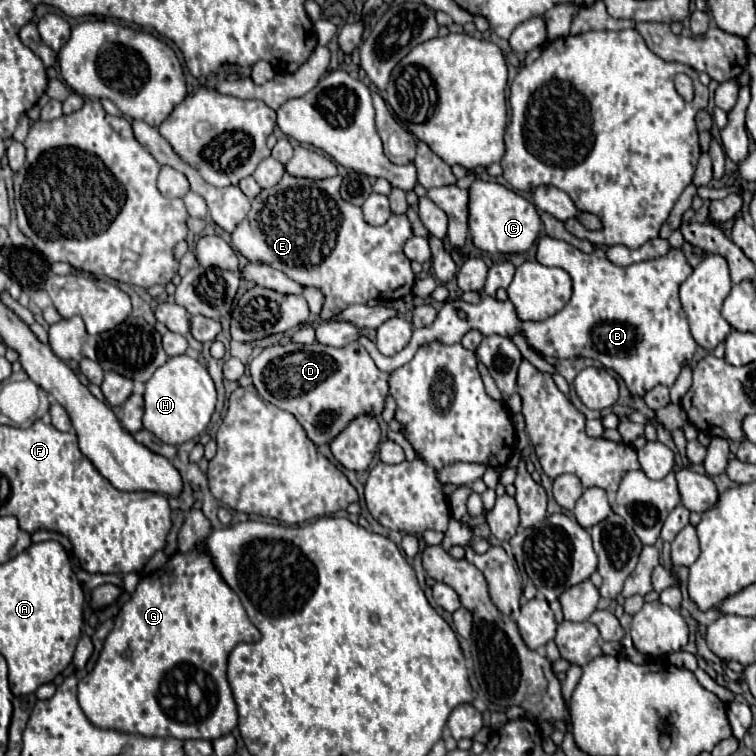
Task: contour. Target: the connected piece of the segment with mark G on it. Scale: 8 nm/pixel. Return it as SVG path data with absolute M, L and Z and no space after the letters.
M197 544L187 554L175 552L161 570L145 576L139 582L139 586L137 586L135 594L131 596L131 600L121 608L119 616L115 618L115 626L113 626L113 630L109 632L109 636L107 636L107 640L103 644L103 650L99 654L99 660L97 660L97 664L93 668L93 672L89 672L79 682L79 704L81 704L83 712L87 714L87 718L97 728L103 728L103 730L113 728L113 730L143 734L143 736L173 736L173 738L179 738L179 740L187 740L187 738L215 740L215 738L221 738L221 736L229 734L237 726L237 706L235 706L235 700L233 700L233 694L231 694L231 688L229 688L229 682L227 682L227 672L225 672L227 670L227 656L239 642L257 642L259 638L261 638L259 630L251 624L239 596L221 578L221 574L215 568L213 558L207 552L205 544Z

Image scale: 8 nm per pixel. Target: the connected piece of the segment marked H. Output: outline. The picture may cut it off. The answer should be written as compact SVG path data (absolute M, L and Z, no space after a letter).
M187 354L181 356L173 356L169 358L161 368L157 368L157 372L147 380L147 388L145 388L145 414L143 414L143 428L147 428L151 434L155 434L159 440L163 440L165 444L183 444L187 440L195 440L209 424L211 414L215 410L215 400L217 400L217 392L213 386L213 380L207 372L207 368L203 364L199 364L193 358L183 358Z

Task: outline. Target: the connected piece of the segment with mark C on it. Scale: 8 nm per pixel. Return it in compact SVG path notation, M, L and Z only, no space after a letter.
M475 180L469 186L469 234L473 244L489 254L497 252L525 252L529 250L541 230L541 218L533 202L499 182Z

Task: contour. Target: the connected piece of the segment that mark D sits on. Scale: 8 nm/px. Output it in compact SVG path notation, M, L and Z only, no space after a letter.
M351 342L345 348L331 348L323 344L289 344L289 346L269 346L265 348L257 358L253 358L251 366L251 376L253 376L253 386L265 398L267 402L291 412L305 428L307 436L317 444L329 444L355 416L359 414L369 414L369 416L379 416L385 404L385 398L389 394L389 374L381 372L375 362L371 360L369 352L359 344Z

